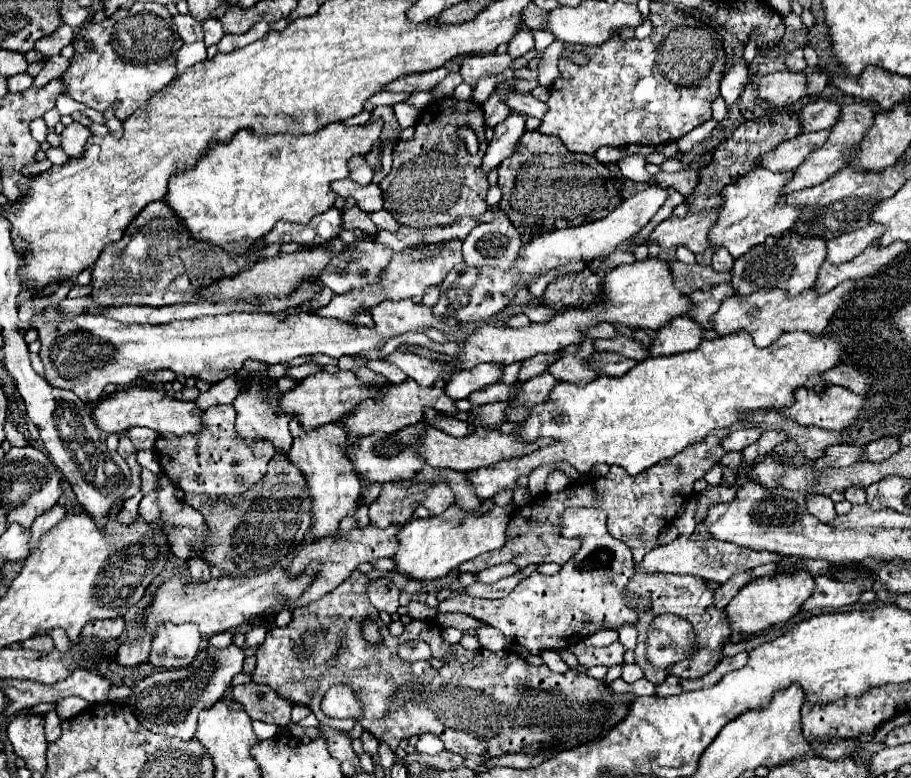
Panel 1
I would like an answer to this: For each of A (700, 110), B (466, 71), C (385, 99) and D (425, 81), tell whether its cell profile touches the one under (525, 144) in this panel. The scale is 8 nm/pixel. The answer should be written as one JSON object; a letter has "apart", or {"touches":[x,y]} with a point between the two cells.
{"A":{"touches":[564,144]},"B":"apart","C":"apart","D":"apart"}

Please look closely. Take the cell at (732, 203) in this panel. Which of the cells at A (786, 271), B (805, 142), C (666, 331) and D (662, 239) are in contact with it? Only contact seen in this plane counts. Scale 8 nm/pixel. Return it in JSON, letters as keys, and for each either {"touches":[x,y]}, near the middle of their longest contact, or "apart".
{"A":{"touches":[761,243]},"B":{"touches":[773,171]},"C":"apart","D":{"touches":[709,227]}}

